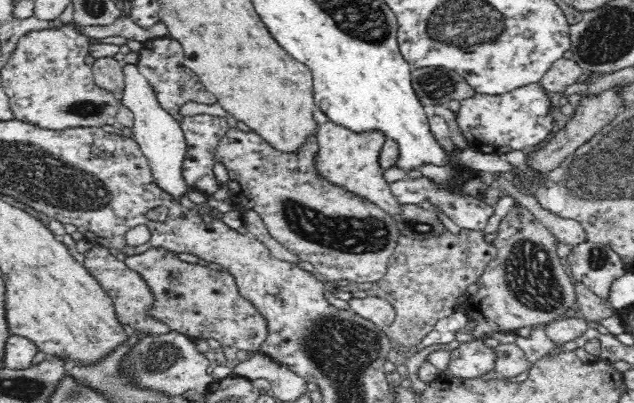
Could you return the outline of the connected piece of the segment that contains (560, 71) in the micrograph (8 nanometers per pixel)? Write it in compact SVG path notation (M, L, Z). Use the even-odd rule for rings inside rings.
M561 58L545 72L539 82L545 91L562 93L566 87L573 85L583 75L584 69L571 58Z

